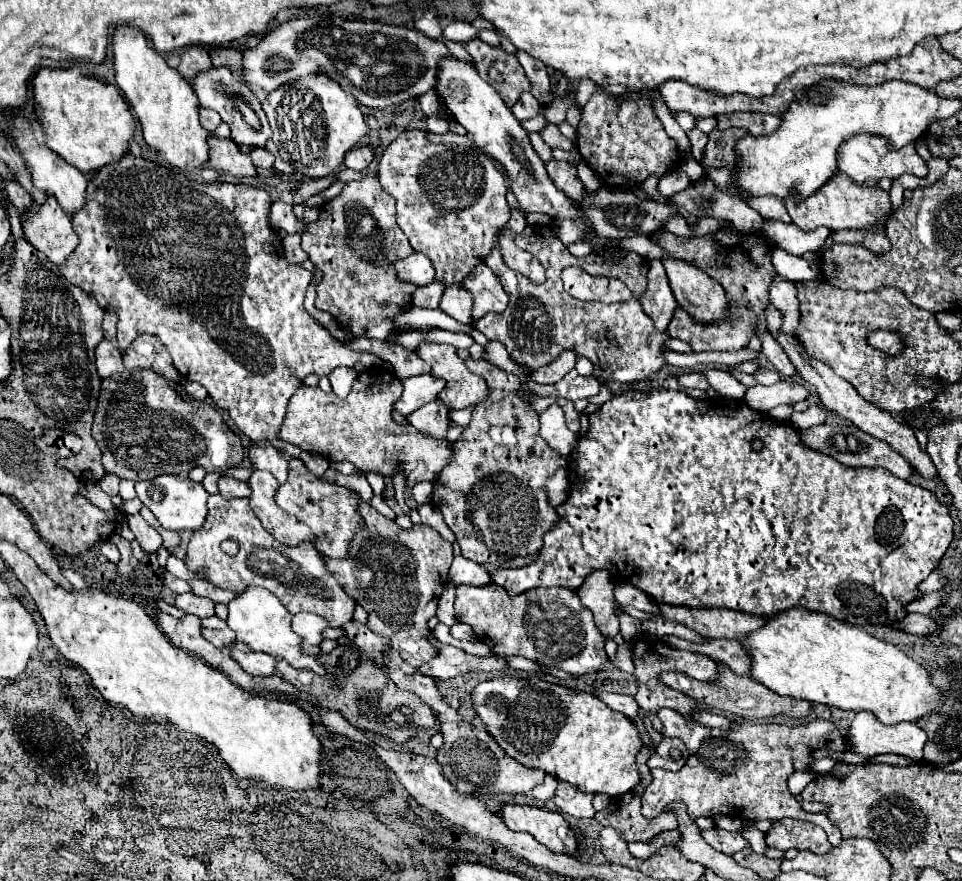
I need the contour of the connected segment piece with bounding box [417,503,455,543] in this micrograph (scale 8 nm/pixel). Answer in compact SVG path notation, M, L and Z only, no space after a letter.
M427 503L427 505L419 505L419 507L417 507L417 511L419 511L421 521L423 521L425 525L433 527L433 529L435 529L435 531L445 539L445 541L455 543L455 535L453 535L453 531L445 525L445 521L441 519L441 513L439 513L439 511L435 511L431 503Z

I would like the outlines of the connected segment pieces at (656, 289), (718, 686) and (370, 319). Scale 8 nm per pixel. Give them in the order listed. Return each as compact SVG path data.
M651 261L647 273L647 289L637 298L643 311L653 319L657 331L665 331L677 309L677 301L673 299L673 291L667 283L667 275L661 261Z
M719 665L719 681L717 683L695 681L695 679L687 677L685 673L675 673L675 671L663 673L661 681L667 687L677 689L677 691L693 697L695 701L699 701L707 707L717 707L721 711L727 711L727 713L733 713L733 715L745 717L745 719L763 719L763 717L777 717L777 715L797 719L797 717L807 717L813 709L813 703L809 703L809 701L799 701L793 697L781 697L781 695L769 691L765 685L757 683L755 679L739 677L733 671L729 671L729 667L723 667L723 665Z
M363 177L359 181L349 181L343 185L343 191L325 203L323 213L315 223L307 223L301 235L301 247L309 255L315 267L323 271L323 281L317 287L315 307L331 313L345 329L353 333L353 337L367 337L387 341L389 335L395 333L391 319L397 313L409 311L413 307L413 293L417 289L415 283L401 283L397 279L397 271L393 271L393 263L405 259L413 253L409 239L399 231L395 221L395 203L389 193L385 193L379 185L377 177Z

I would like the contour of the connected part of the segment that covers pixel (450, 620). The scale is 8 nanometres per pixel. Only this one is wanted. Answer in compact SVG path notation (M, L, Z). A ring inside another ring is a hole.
M451 582L444 585L444 590L439 599L436 611L439 621L448 627L453 626L457 622L454 610L455 588L455 585Z

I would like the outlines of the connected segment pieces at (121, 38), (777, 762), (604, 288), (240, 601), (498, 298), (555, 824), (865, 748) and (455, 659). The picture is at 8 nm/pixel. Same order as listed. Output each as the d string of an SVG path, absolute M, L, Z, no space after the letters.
M129 25L115 29L113 57L117 85L141 121L145 143L163 153L165 159L177 169L191 171L203 167L209 161L209 133L199 123L199 101L191 83L171 69L153 47L149 47L149 41L141 31Z
M657 709L657 717L663 723L663 735L669 737L677 737L687 745L689 751L689 759L685 761L685 765L677 771L677 773L669 773L669 771L651 771L651 787L645 789L643 797L641 797L641 813L647 819L653 819L657 815L661 815L661 811L665 809L665 805L669 805L671 801L685 801L687 803L687 811L691 819L697 817L713 817L713 815L733 815L739 819L751 819L751 821L759 821L759 819L799 819L799 821L809 821L820 826L827 834L828 841L833 847L836 847L842 841L842 835L839 829L823 812L811 813L801 809L801 803L789 793L787 789L787 777L793 773L793 759L801 759L803 763L813 763L819 761L823 757L829 755L829 749L835 751L845 751L847 747L847 739L841 737L841 733L835 729L833 723L825 721L825 719L815 719L807 725L795 725L795 727L787 727L787 725L761 725L761 723L739 723L735 725L729 733L723 733L721 729L711 729L705 725L699 725L695 721L687 721L683 719L677 711L673 709Z
M569 267L563 271L565 291L581 301L601 301L611 304L625 302L633 297L631 291L619 279L608 277L591 277L589 273Z
M249 587L245 593L241 593L237 599L233 599L229 605L229 617L227 625L237 633L237 641L243 641L251 647L251 651L265 651L277 659L289 661L291 667L309 669L317 675L325 675L325 667L319 663L321 655L331 653L337 647L337 641L323 641L319 647L319 653L309 655L301 649L301 637L297 637L291 631L291 613L281 605L281 601L261 587Z
M479 263L463 279L463 287L475 299L475 303L473 303L473 319L475 321L479 317L483 317L485 313L489 313L489 311L495 311L495 313L503 313L505 311L509 297L503 291L501 281L493 275L493 271L485 263Z
M503 805L499 817L513 831L531 833L547 849L555 853L575 853L577 839L569 823L555 811L529 807L529 805Z
M859 711L849 729L849 741L859 755L905 755L913 761L923 759L927 735L915 723L899 723L895 727L881 725L869 711Z
M429 635L431 643L437 647L439 655L435 659L431 659L429 663L425 663L421 667L423 675L429 675L433 679L451 679L457 675L465 675L469 671L489 671L489 673L501 673L505 669L509 669L507 661L499 655L487 655L487 657L477 657L477 655L469 655L457 647L451 645L443 645L439 641L435 641L433 635Z

